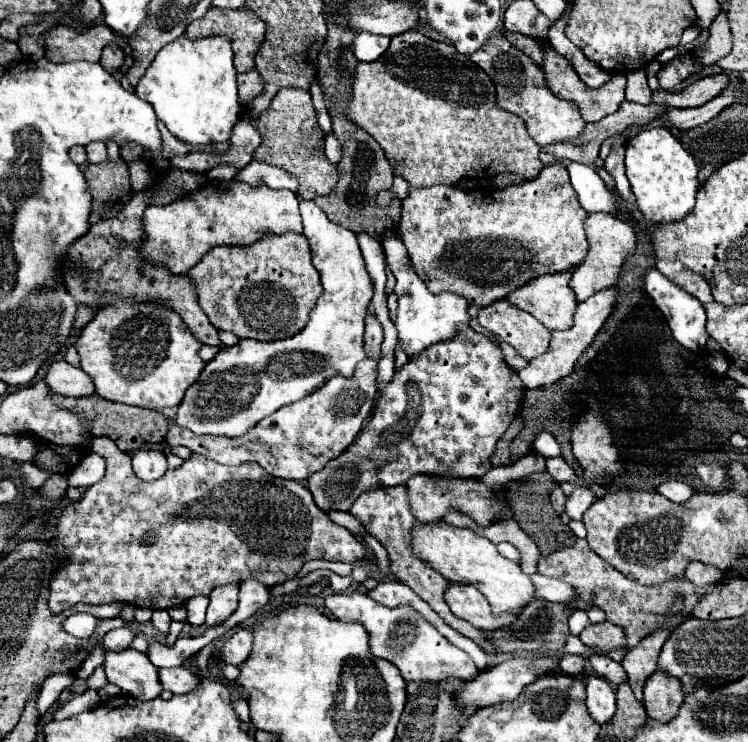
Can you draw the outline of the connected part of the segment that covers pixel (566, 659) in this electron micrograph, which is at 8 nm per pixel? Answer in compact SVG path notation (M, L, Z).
M565 654L565 656L561 658L559 668L561 668L565 674L579 676L579 674L585 670L587 662L589 662L589 660L587 660L585 656L581 656L581 654Z

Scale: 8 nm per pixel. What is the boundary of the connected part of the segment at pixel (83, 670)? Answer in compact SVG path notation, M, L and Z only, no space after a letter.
M100 645L96 646L95 650L93 650L93 652L85 659L83 664L81 664L76 675L84 680L92 675L94 670L103 663L103 652L104 650Z

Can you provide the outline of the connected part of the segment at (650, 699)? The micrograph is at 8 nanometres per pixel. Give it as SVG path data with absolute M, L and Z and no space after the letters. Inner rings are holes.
M655 670L647 678L643 694L647 714L659 722L671 720L685 696L681 682L677 682L677 678L669 678L669 674L663 674L661 670Z

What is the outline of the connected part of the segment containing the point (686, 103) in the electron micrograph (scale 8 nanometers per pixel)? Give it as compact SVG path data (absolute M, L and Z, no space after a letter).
M715 74L715 76L699 78L697 82L689 84L681 92L667 92L659 88L653 92L653 102L669 108L695 108L721 94L727 82L729 82L727 74Z

